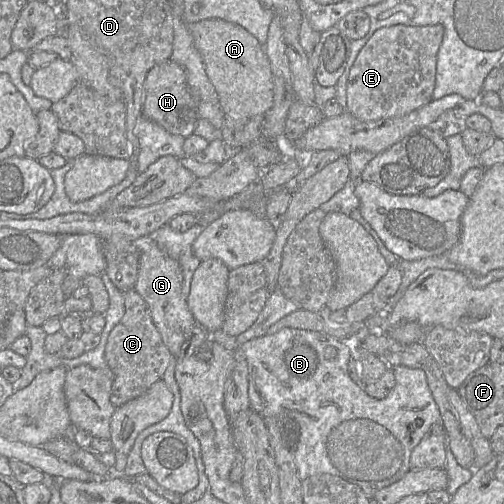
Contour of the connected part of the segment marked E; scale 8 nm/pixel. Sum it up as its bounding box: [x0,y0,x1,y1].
[346,25,443,122]

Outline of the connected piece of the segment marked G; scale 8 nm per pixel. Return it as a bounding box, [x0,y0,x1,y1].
[133,237,197,358]

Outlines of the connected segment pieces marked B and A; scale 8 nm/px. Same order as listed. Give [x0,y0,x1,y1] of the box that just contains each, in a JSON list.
[[211,287,441,499],[188,19,274,127]]

